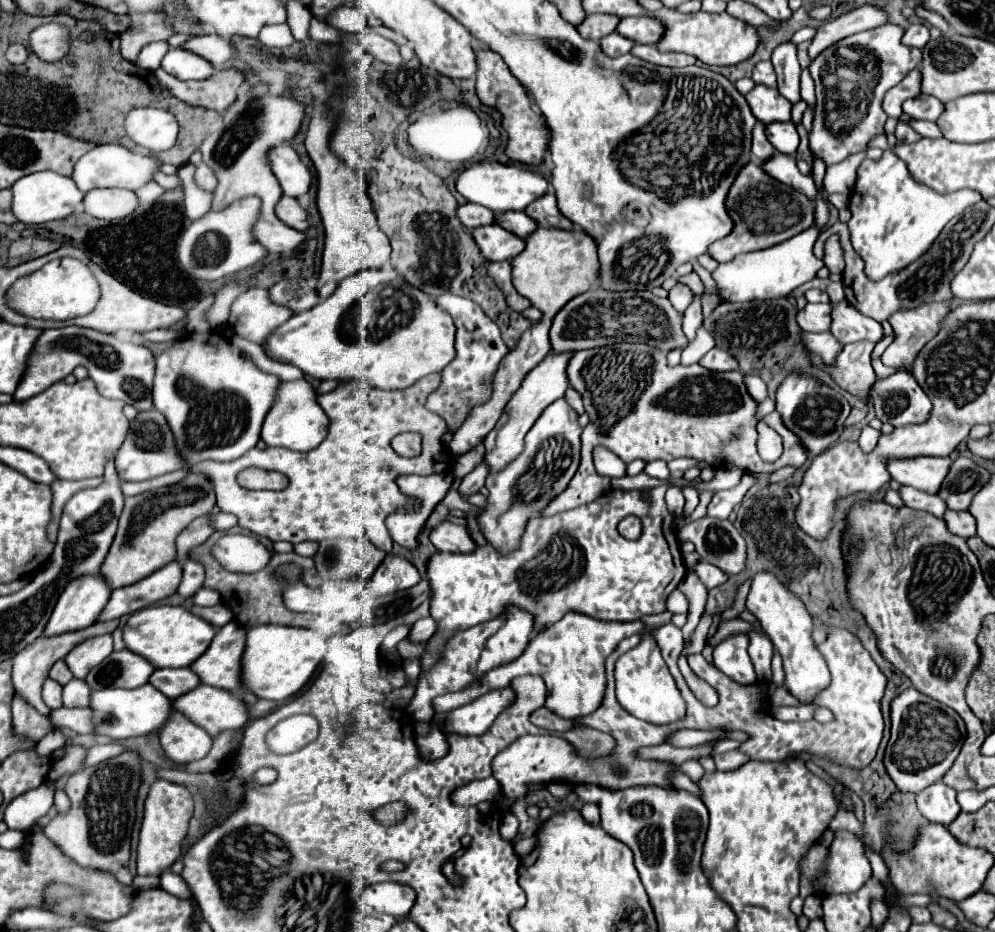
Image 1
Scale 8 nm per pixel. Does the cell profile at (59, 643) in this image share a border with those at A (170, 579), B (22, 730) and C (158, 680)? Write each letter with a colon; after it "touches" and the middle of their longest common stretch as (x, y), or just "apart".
A: touches (108, 620)
B: touches (30, 704)
C: apart

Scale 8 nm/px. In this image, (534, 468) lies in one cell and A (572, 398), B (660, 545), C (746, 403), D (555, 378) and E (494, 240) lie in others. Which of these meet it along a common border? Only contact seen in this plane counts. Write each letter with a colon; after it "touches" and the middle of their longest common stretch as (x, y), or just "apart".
A: touches (570, 406)
B: touches (519, 540)
C: touches (571, 478)
D: touches (526, 435)
E: apart

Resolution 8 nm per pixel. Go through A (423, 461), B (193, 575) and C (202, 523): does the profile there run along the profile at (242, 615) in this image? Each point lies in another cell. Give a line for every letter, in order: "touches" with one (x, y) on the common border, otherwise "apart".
A: touches (268, 538)
B: touches (201, 565)
C: touches (199, 544)

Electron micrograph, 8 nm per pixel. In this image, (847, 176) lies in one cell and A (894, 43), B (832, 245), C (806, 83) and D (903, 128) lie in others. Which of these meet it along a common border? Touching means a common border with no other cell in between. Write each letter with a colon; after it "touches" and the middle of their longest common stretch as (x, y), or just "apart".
A: touches (846, 159)
B: apart
C: apart
D: apart

